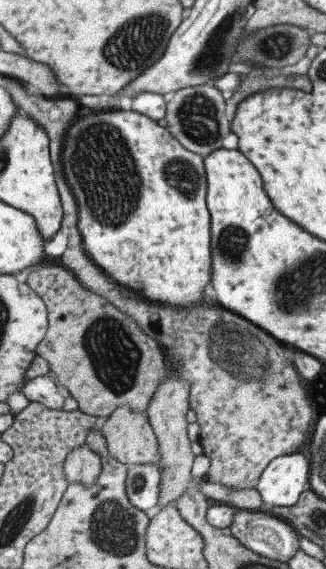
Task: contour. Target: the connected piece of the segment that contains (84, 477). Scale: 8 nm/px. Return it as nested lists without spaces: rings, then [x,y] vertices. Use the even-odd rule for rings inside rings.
[[[84,444],[68,454],[63,469],[69,484],[81,482],[85,486],[92,486],[100,474],[101,460],[88,445]]]

